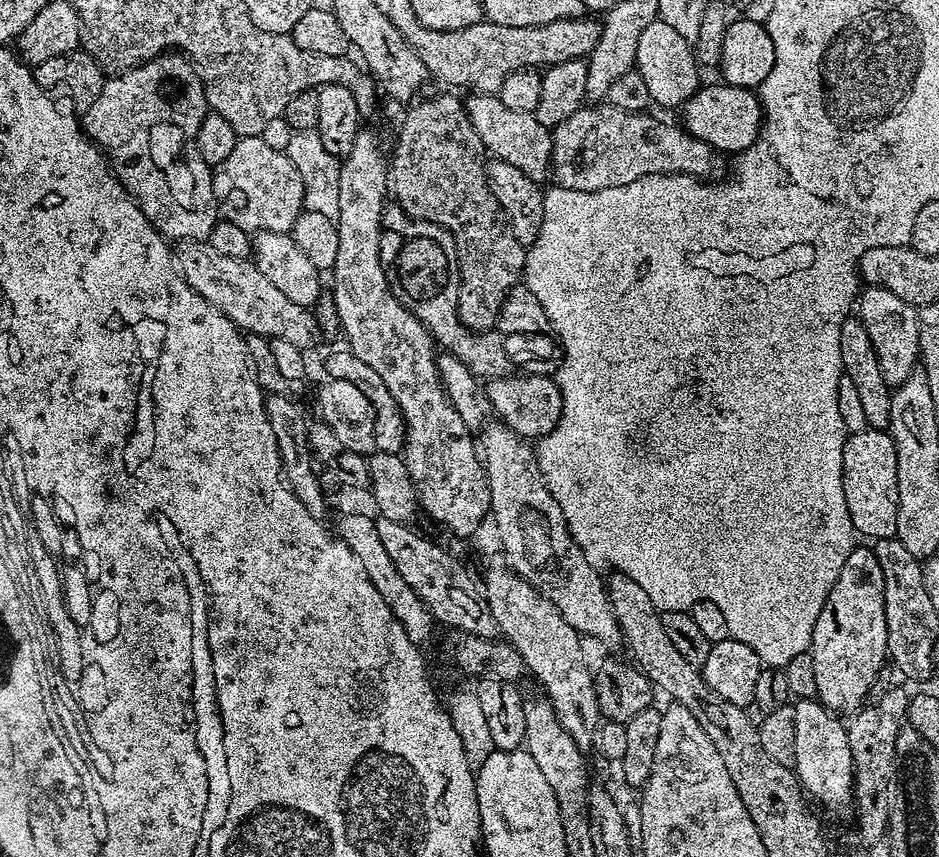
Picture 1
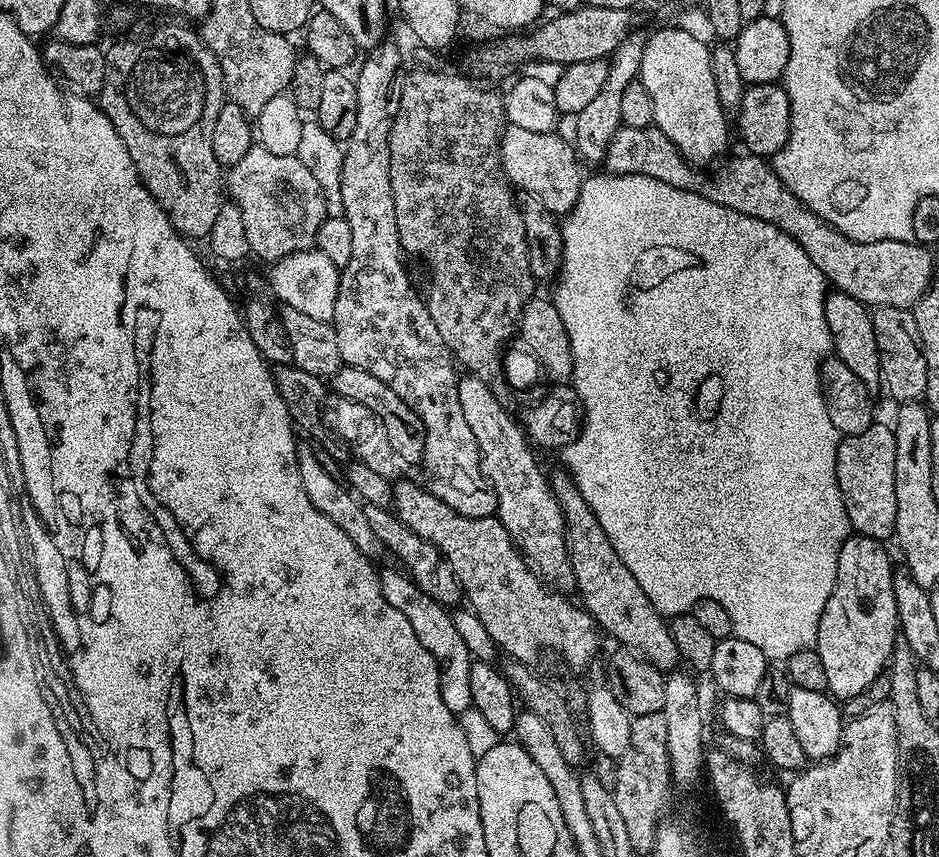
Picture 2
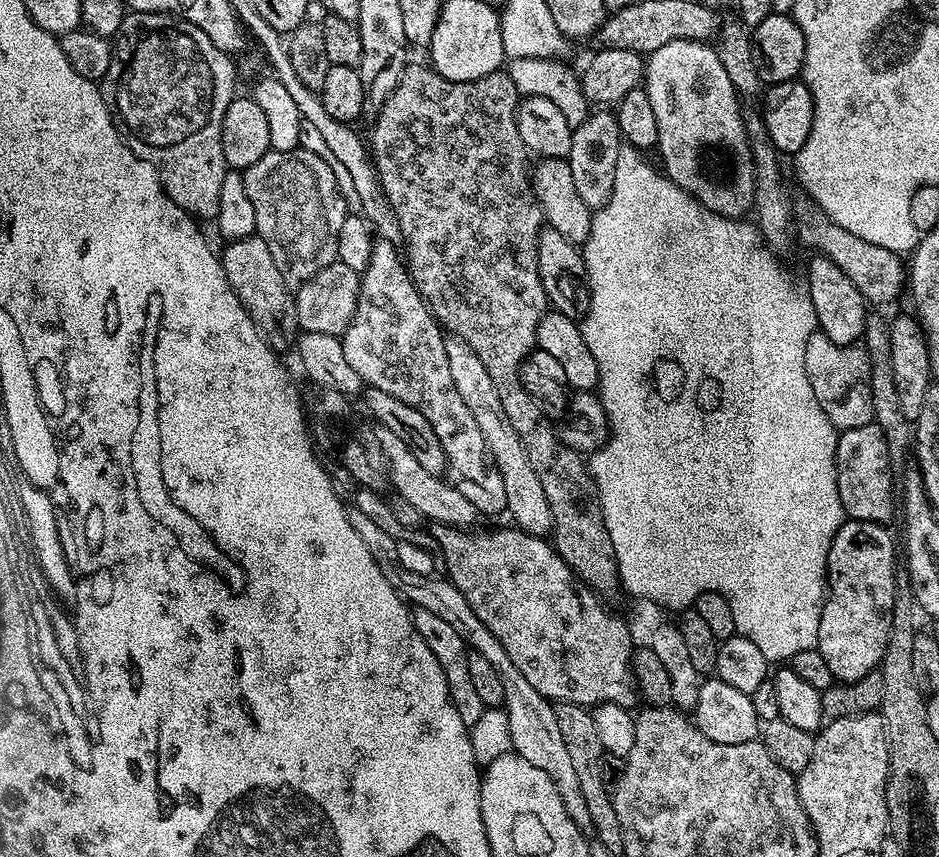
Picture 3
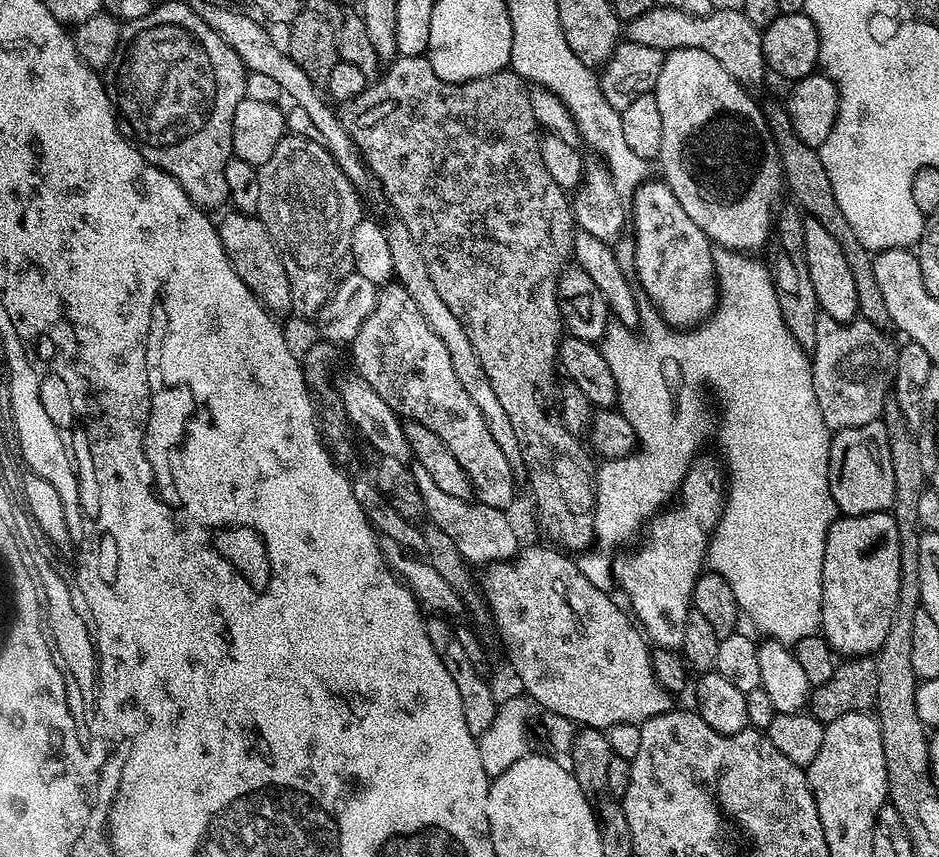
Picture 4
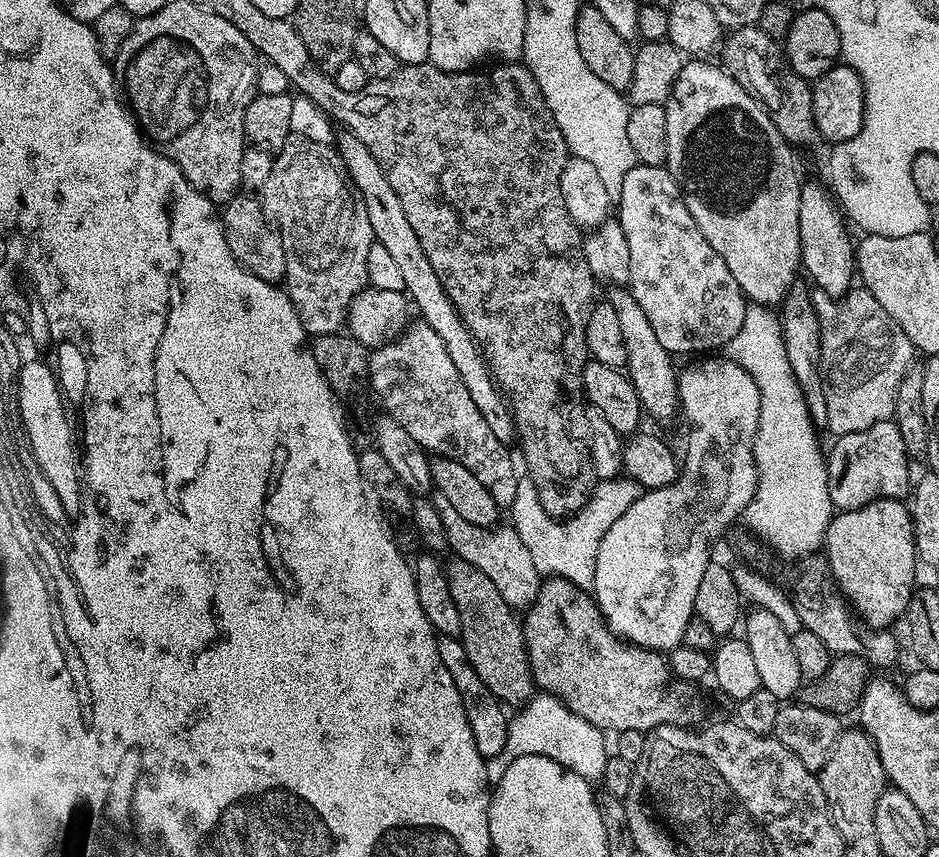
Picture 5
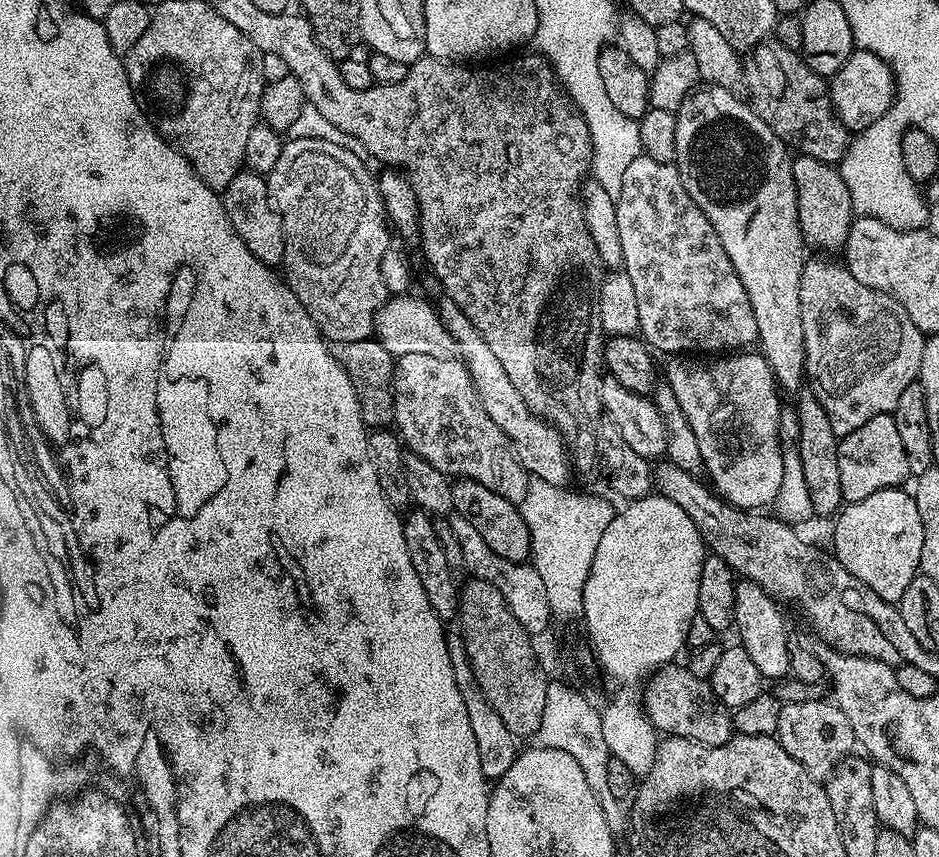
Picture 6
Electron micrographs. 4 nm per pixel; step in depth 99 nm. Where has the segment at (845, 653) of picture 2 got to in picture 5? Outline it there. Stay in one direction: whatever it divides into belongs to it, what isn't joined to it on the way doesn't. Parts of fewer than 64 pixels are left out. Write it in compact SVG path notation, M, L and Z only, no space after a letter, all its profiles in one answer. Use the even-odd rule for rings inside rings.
M875 500L858 510L837 511L832 521L828 523L822 548L836 585L840 587L840 592L848 601L851 611L855 612L869 628L887 629L899 616L901 619L907 613L908 603L918 584L916 581L918 549L912 513L904 500Z

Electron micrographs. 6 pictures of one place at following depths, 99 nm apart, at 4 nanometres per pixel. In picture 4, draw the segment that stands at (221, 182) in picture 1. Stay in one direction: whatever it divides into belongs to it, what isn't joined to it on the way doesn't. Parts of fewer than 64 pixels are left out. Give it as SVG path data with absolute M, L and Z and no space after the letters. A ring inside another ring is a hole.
M285 135L284 140L278 142L278 150L274 150L270 162L259 165L258 206L255 215L266 226L282 258L282 266L286 266L286 274L292 287L292 312L295 315L312 318L319 314L324 303L336 293L336 287L353 271L352 235L354 226L358 226L362 219L360 200L361 193L348 181L346 174L342 174L342 170L320 140Z

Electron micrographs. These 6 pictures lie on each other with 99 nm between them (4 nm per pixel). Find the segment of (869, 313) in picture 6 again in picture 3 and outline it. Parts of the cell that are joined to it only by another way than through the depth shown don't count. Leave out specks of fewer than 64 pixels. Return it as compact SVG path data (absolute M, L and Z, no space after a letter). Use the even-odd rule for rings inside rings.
M813 332L810 342L806 342L806 378L810 378L810 390L814 390L818 406L822 406L826 418L830 418L830 422L838 430L873 423L870 358L863 346L838 346L830 342L824 332Z

